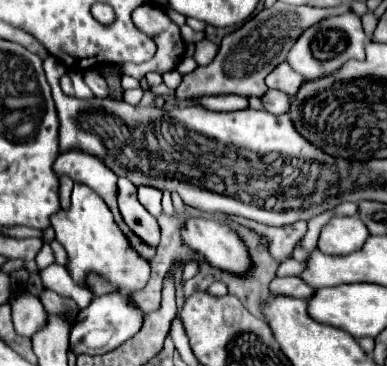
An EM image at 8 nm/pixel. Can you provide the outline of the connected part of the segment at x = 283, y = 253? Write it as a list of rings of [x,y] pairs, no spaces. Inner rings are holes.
[[[232,216],[232,218],[238,220],[240,224],[252,228],[252,230],[256,230],[258,234],[262,234],[270,244],[270,254],[278,262],[292,258],[292,250],[294,250],[296,242],[306,234],[306,222],[292,224],[288,228],[268,228],[264,224],[256,224],[256,222],[250,222],[250,220],[244,220],[244,218],[236,218],[236,216]]]

